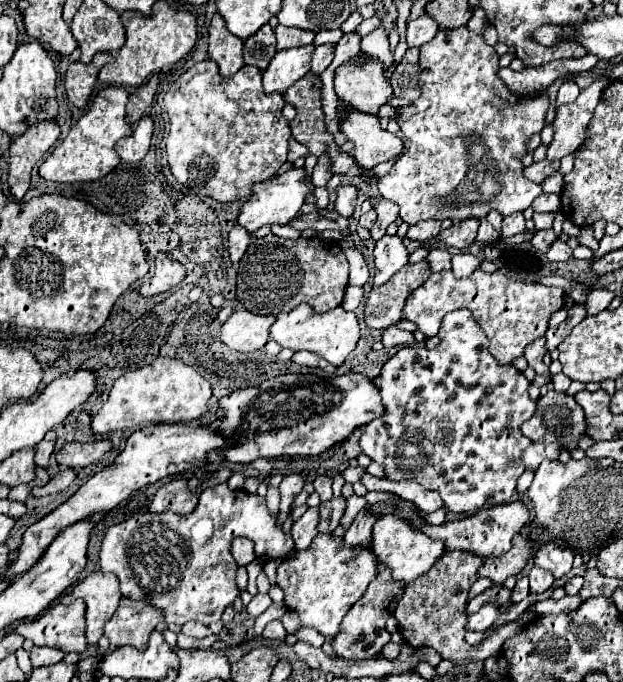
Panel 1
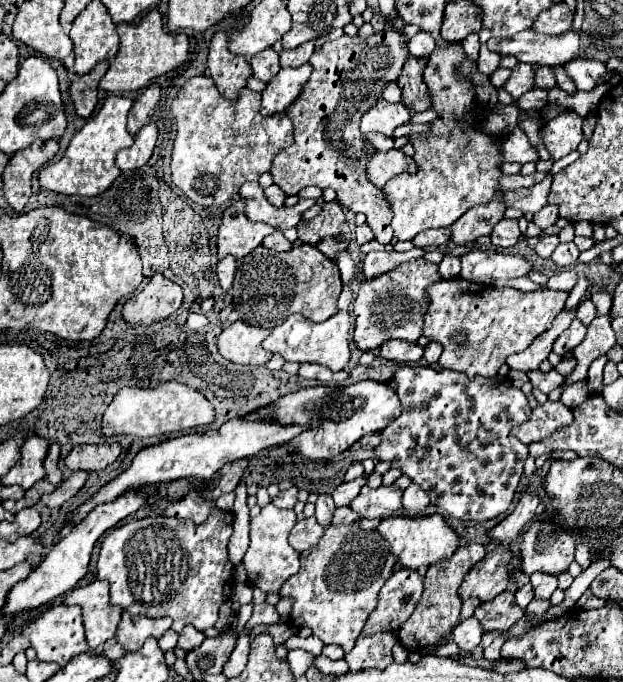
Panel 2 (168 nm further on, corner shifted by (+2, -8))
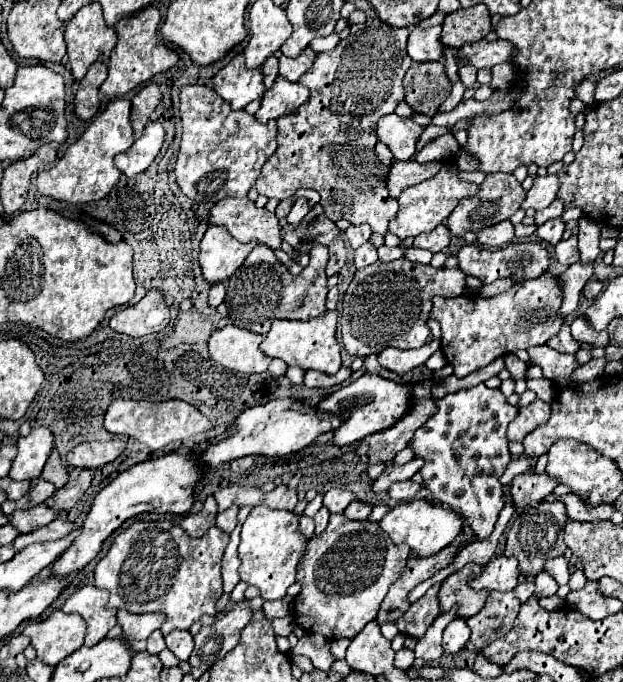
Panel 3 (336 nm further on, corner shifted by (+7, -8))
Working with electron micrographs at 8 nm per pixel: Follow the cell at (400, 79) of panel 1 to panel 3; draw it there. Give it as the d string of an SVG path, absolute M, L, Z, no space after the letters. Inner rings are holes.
M427 61L427 63L413 63L411 69L405 75L405 101L423 115L435 115L439 113L441 103L451 93L451 81L445 75L443 83L443 71L445 67L439 61Z

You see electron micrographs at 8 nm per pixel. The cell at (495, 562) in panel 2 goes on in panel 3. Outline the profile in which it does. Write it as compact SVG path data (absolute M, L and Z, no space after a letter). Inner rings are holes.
M465 565L461 571L455 571L453 575L449 575L439 589L439 609L441 613L447 613L453 605L457 605L457 617L469 619L471 615L475 615L485 599L487 599L487 591L475 591L469 587L467 577L469 575L477 575L483 567L481 565Z

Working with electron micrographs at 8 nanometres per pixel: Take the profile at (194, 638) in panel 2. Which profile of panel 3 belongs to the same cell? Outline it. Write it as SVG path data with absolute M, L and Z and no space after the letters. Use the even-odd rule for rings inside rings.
M171 631L165 637L165 643L167 643L167 649L173 651L177 655L177 659L181 659L181 661L187 661L193 651L193 637L189 631Z

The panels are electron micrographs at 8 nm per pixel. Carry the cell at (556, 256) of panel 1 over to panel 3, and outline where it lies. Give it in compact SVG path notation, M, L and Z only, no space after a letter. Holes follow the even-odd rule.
M571 235L567 241L559 241L555 245L555 257L559 263L563 265L573 265L579 261L581 253L579 253L579 247L577 247L577 237Z

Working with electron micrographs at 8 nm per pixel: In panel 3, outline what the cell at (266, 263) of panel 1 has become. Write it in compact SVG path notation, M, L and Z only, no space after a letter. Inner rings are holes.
M257 245L235 275L225 283L225 305L229 309L229 321L241 329L267 335L275 319L301 319L309 321L325 313L327 275L325 265L329 261L327 247L317 245L311 249L311 261L299 275L291 275L265 245Z

